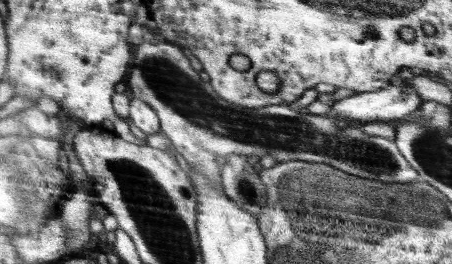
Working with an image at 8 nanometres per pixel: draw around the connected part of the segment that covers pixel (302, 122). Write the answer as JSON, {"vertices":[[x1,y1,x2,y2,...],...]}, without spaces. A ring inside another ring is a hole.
{"vertices":[[144,42,141,46,135,46,133,66,127,82,131,86,133,97,145,100,157,109,161,117,162,131,171,139,176,150,187,160,191,169,215,181,217,187,222,186,222,167,217,164,216,158,233,153,247,156,259,154,263,157,265,154,271,154,279,163,293,160,325,163,353,176,369,178,371,181,383,181,387,184,413,183,420,178,420,174,405,160,395,142,381,136,367,136,363,130,355,127,337,130,339,127,333,124,331,118,311,114,307,110,293,110,289,105,284,104,253,108,253,110,243,108,243,118,239,118,239,106,225,102,223,97,215,92,210,81,204,82,199,77,199,72,191,67,183,48,173,43]]}

